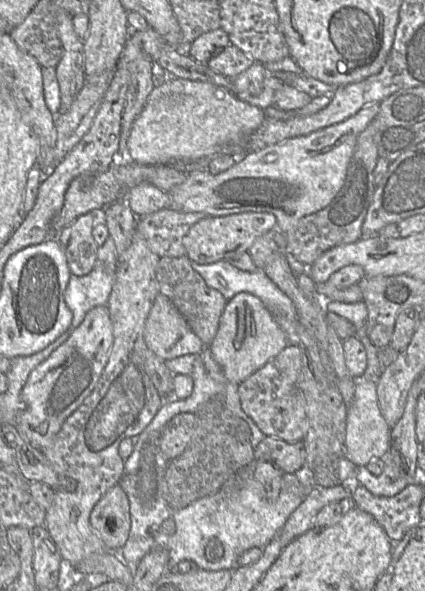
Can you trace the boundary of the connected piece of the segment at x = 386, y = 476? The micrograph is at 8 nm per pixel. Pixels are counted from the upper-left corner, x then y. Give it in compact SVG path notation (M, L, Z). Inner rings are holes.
M393 446L383 457L384 470L379 476L373 475L366 466L357 467L352 483L364 486L376 496L393 497L401 492L407 485L408 480L403 471L392 460Z

